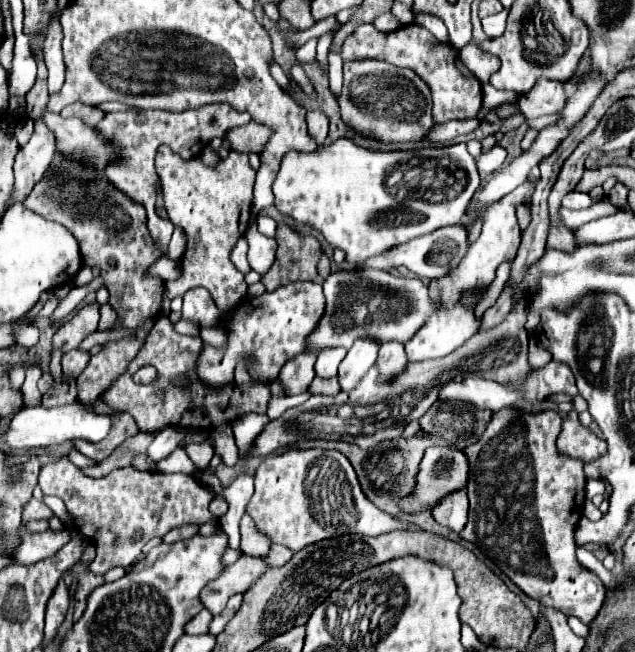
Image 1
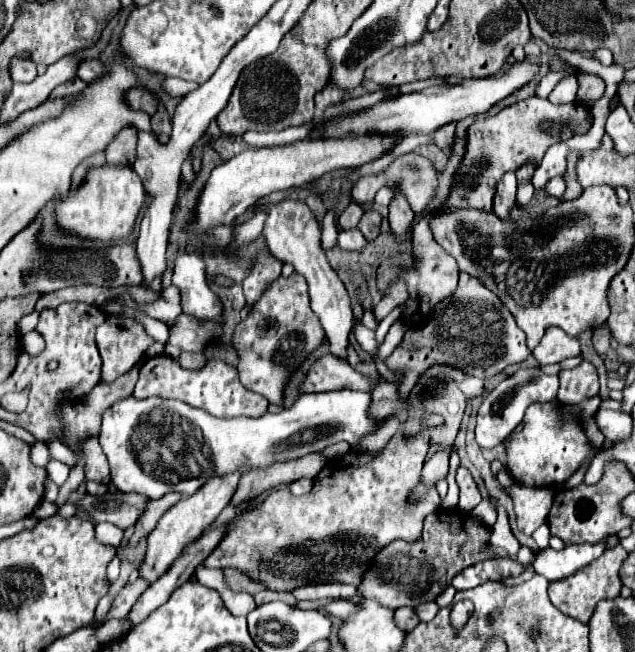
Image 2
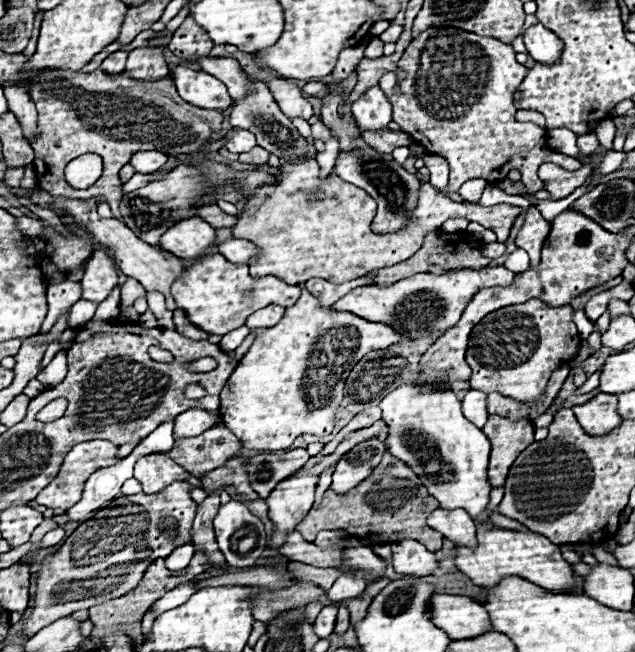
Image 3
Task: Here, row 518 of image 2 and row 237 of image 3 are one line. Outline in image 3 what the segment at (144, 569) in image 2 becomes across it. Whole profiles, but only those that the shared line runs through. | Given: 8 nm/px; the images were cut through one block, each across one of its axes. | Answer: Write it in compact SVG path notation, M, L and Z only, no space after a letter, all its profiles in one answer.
M184 218L170 226L166 234L160 236L158 246L166 252L176 254L178 258L200 258L212 250L216 242L214 228L202 218Z

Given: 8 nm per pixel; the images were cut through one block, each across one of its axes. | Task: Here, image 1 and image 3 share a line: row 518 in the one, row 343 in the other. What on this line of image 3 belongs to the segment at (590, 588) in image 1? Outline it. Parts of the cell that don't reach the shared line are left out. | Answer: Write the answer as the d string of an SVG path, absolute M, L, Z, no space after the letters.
M528 300L484 316L468 340L466 360L472 366L470 386L486 394L500 392L520 402L536 400L544 392L550 374L570 362L582 342L572 314L574 310L570 306L550 308L540 300Z

